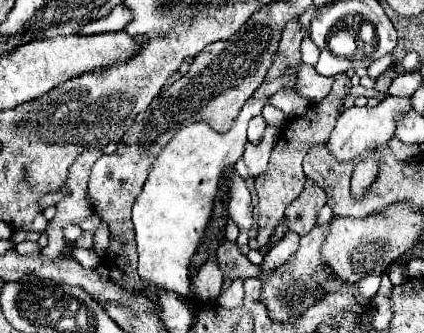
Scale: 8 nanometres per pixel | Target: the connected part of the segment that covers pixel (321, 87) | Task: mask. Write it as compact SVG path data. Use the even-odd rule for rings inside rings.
M301 63L299 67L299 75L297 75L297 85L295 91L309 99L311 103L319 103L321 99L325 99L333 87L333 77L323 77L317 71L313 71L313 65L305 65Z

